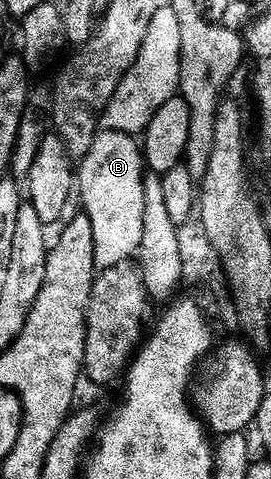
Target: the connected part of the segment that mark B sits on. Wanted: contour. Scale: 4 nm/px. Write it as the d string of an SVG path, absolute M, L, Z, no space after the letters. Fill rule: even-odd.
M100 131L91 144L87 156L82 157L77 168L77 196L83 199L82 211L93 222L93 246L95 247L95 267L102 270L112 268L132 259L141 246L141 230L145 218L145 157L140 141L130 132Z

